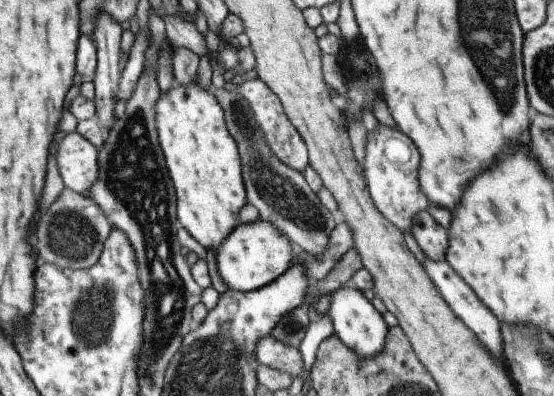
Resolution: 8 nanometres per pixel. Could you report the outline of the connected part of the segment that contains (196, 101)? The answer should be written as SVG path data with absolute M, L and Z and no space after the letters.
M195 76L193 82L183 87L173 82L165 92L159 91L155 100L155 134L163 154L163 161L175 194L176 218L180 227L185 229L195 242L204 249L217 250L217 246L238 226L237 212L246 205L245 190L240 174L240 161L235 142L225 127L223 110L215 100L213 91L199 87Z

